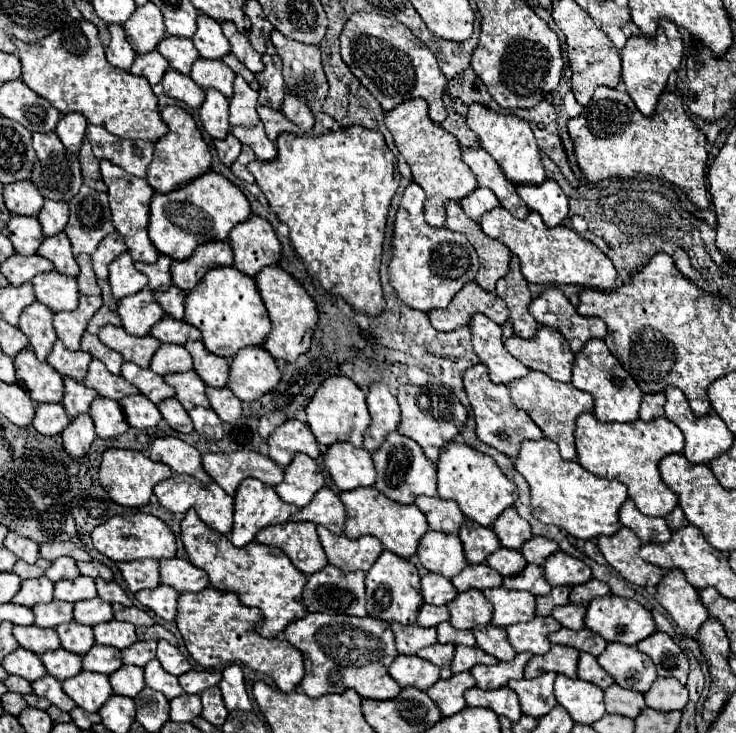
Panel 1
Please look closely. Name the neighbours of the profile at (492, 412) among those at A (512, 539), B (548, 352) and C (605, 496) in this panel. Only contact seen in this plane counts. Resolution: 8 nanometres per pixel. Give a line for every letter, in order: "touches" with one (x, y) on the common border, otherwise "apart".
A: apart
B: apart
C: touches (533, 439)

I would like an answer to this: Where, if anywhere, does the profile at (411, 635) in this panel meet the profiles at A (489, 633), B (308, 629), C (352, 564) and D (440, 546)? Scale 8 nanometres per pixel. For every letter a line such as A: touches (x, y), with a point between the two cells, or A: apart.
A: apart
B: touches (394, 638)
C: apart
D: apart

